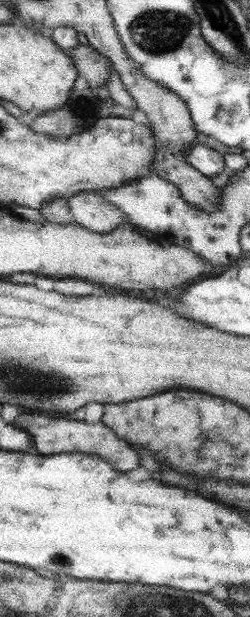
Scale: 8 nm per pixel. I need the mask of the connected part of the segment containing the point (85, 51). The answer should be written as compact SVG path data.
M80 45L76 50L66 51L75 61L79 75L89 81L92 90L108 85L112 77L113 63L91 45Z

